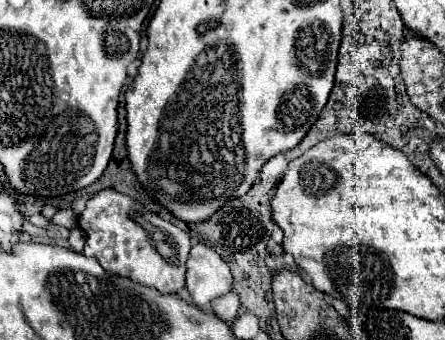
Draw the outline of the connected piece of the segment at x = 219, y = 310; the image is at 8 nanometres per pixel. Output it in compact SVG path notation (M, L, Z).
M234 293L220 297L212 303L212 311L226 323L230 323L230 317L238 317L238 297Z

